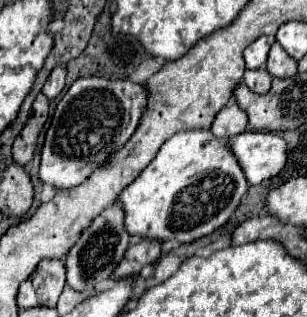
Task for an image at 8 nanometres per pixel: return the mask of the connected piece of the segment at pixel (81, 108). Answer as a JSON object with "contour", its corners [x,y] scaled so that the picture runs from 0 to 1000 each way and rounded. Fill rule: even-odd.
{"contour":[[[326,240],[254,246],[182,334],[137,461],[130,568],[189,599],[254,587],[365,486],[378,486],[456,391],[476,341],[476,284],[417,252],[358,259]]]}

